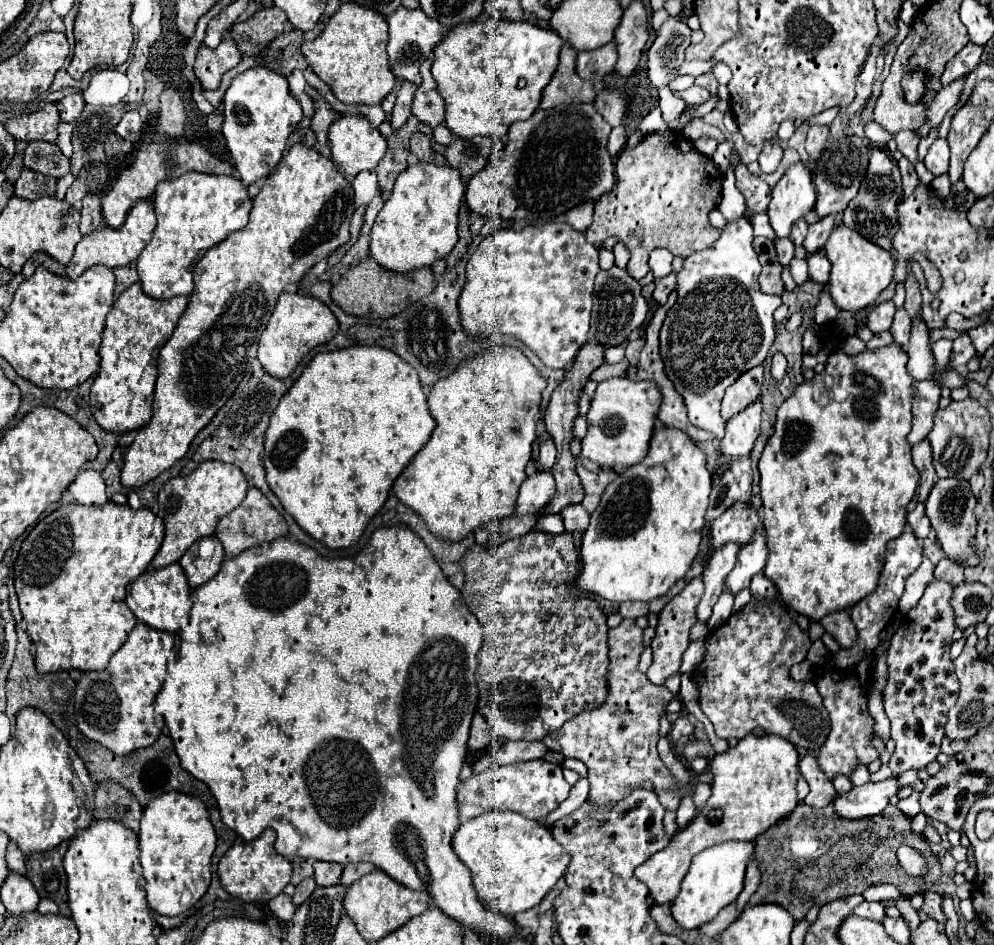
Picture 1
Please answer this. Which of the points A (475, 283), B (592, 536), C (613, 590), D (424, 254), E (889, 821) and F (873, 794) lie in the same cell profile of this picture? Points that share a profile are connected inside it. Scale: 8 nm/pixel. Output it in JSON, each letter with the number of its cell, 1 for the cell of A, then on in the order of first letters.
{"A":1,"B":2,"C":2,"D":3,"E":4,"F":5}

